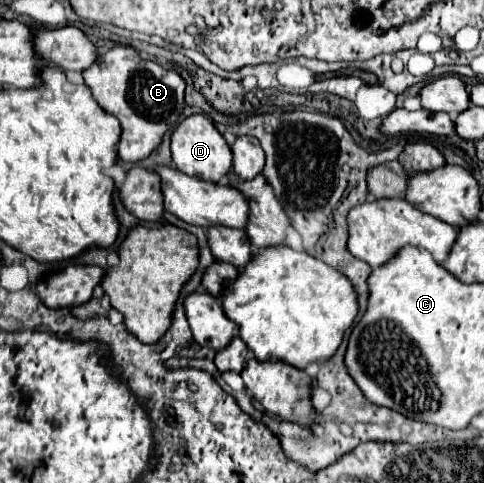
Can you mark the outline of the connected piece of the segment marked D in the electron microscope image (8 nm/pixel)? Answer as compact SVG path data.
M192 114L176 126L170 138L170 150L172 150L172 162L178 170L208 182L218 182L232 168L230 146L226 144L224 136L216 130L212 120L204 114Z

